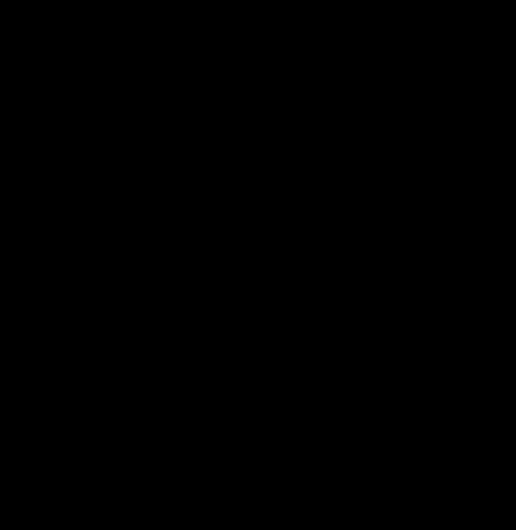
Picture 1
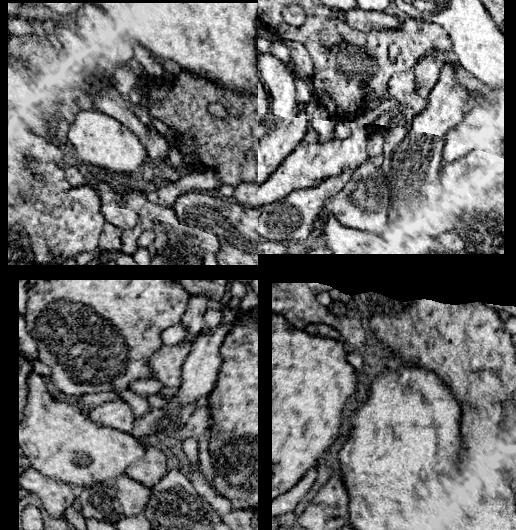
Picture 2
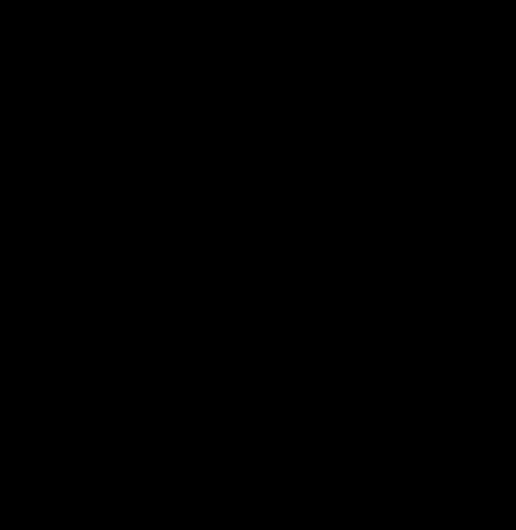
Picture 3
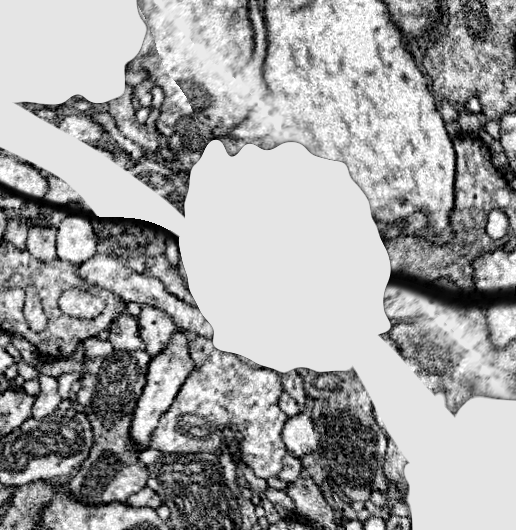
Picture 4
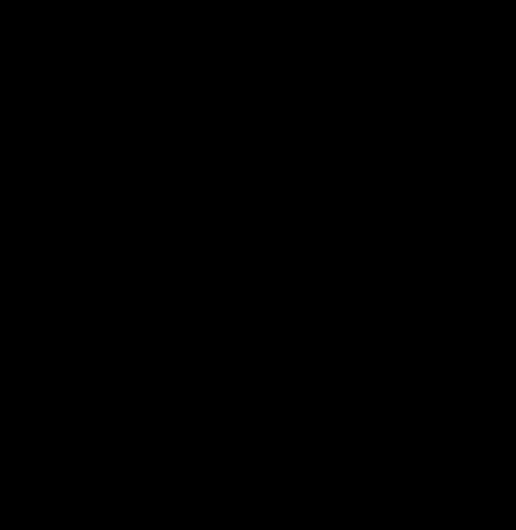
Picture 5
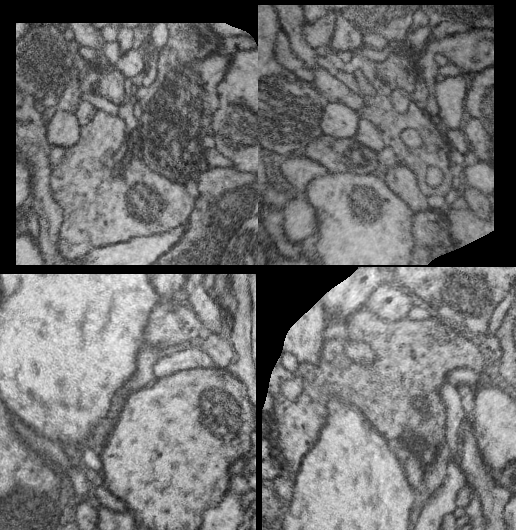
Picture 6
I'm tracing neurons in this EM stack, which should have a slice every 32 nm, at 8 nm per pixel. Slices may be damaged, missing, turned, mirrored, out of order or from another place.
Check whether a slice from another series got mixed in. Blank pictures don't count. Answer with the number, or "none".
none

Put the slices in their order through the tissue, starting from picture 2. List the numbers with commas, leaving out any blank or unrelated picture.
2, 6, 4

